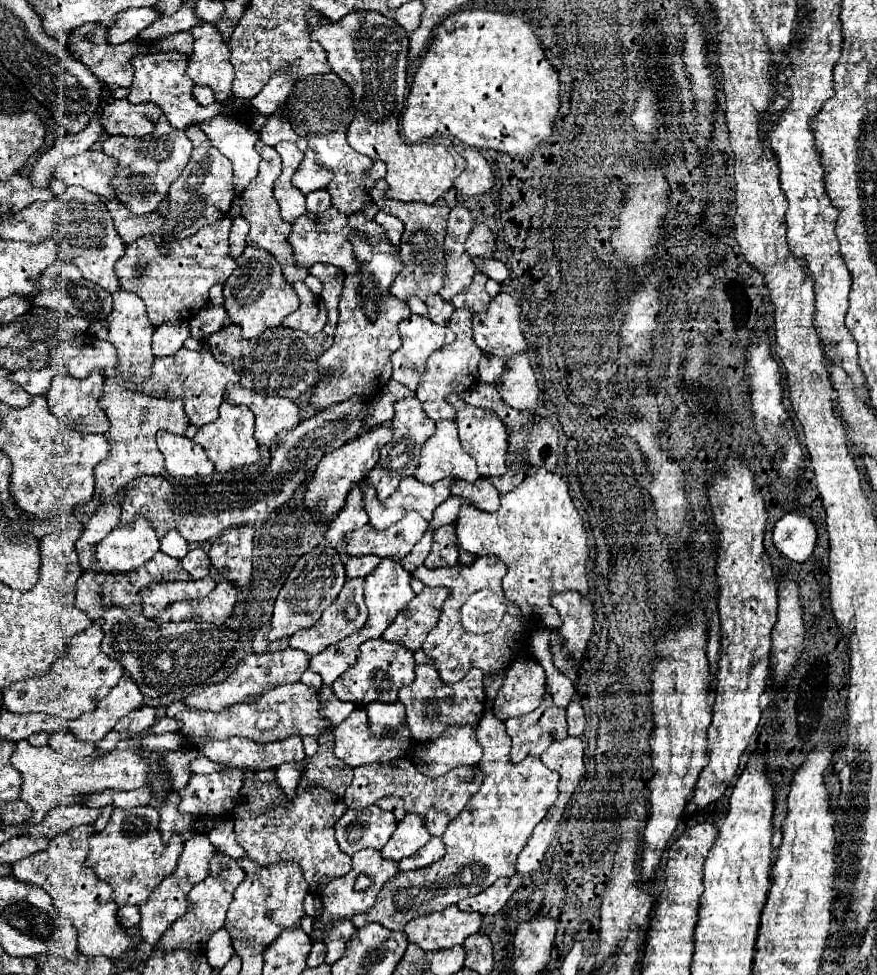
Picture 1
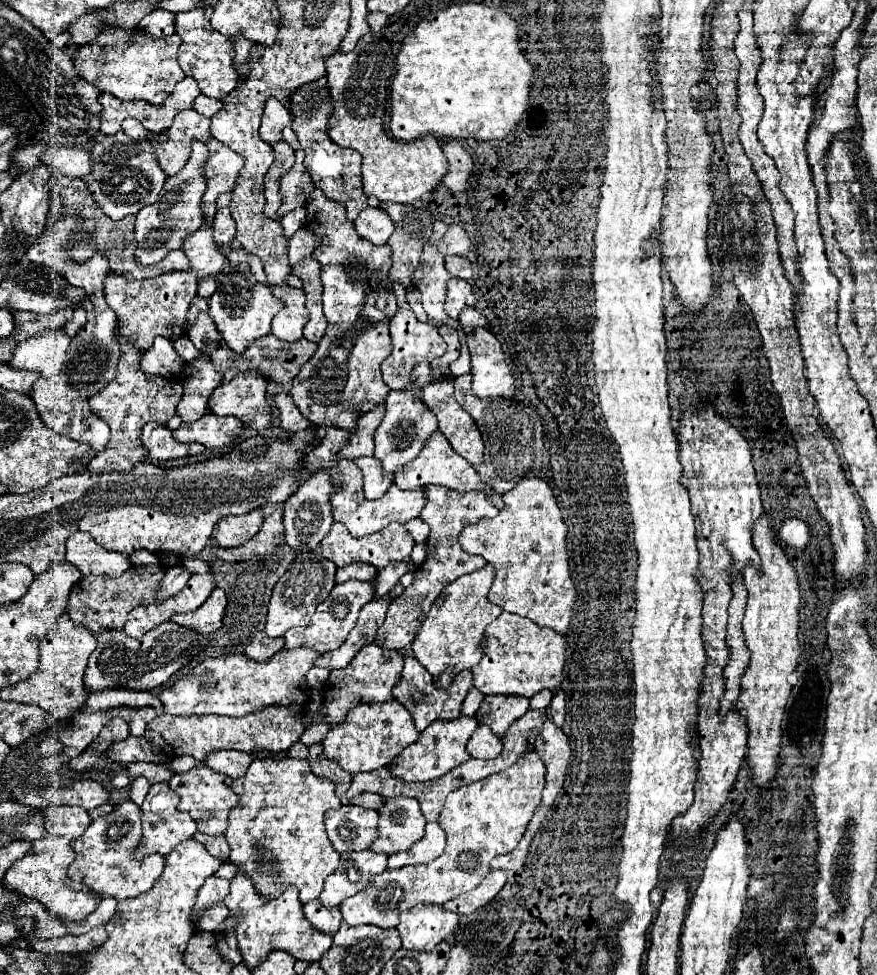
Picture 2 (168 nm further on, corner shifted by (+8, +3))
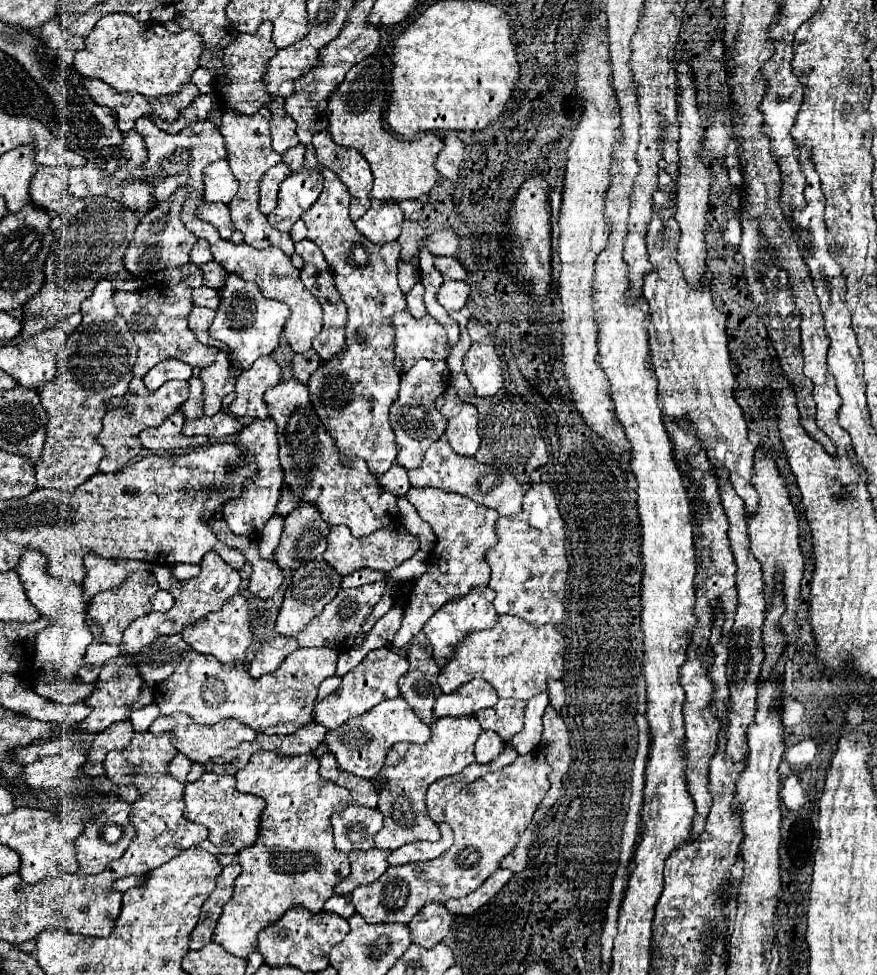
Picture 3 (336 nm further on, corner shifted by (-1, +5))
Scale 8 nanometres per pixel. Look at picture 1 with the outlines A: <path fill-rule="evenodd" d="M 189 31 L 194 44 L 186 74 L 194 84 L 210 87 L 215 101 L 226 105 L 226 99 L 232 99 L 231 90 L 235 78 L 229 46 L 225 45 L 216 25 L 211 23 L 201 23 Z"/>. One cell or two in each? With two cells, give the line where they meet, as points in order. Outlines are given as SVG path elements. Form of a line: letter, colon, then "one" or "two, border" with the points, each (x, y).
A: one

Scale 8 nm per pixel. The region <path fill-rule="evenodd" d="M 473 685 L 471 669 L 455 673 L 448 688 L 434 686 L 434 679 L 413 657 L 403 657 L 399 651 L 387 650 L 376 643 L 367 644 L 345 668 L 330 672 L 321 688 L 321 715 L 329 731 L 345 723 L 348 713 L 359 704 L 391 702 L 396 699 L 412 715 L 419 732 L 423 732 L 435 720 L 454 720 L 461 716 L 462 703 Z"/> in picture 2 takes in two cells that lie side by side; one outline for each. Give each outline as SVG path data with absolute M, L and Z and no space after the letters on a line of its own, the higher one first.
M373 643L363 646L345 668L331 671L326 684L321 688L322 721L329 731L345 723L348 713L359 704L391 702L394 699L392 690L400 681L403 665L403 656L399 651L387 650Z
M403 657L403 670L400 681L392 690L394 699L402 704L412 715L413 722L419 732L423 732L435 720L454 720L461 716L462 703L473 685L471 669L455 673L455 678L448 688L439 689L434 686L434 679L413 657Z

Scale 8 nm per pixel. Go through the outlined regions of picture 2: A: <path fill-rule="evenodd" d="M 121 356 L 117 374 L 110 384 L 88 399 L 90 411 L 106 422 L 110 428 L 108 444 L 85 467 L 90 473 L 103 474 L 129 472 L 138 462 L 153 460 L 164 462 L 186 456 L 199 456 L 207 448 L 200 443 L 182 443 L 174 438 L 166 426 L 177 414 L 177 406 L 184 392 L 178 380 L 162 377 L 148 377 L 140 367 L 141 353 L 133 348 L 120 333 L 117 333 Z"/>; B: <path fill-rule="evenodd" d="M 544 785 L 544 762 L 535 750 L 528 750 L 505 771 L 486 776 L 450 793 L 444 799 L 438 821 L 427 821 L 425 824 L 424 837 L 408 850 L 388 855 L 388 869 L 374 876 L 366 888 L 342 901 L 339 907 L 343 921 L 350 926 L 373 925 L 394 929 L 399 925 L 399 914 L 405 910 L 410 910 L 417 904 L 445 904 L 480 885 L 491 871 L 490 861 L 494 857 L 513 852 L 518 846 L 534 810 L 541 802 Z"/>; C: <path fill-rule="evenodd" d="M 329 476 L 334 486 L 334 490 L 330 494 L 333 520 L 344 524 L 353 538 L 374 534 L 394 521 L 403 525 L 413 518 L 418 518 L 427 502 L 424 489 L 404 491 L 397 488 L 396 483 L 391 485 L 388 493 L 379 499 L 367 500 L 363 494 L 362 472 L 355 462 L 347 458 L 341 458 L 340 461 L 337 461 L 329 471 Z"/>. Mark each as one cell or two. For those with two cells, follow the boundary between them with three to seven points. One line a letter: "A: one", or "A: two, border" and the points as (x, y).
A: two, border (165, 424), (149, 421), (140, 430), (140, 443), (147, 451), (146, 456), (148, 459)
B: two, border (438, 821), (437, 823), (446, 835), (444, 849), (440, 855), (430, 861), (388, 869)
C: one

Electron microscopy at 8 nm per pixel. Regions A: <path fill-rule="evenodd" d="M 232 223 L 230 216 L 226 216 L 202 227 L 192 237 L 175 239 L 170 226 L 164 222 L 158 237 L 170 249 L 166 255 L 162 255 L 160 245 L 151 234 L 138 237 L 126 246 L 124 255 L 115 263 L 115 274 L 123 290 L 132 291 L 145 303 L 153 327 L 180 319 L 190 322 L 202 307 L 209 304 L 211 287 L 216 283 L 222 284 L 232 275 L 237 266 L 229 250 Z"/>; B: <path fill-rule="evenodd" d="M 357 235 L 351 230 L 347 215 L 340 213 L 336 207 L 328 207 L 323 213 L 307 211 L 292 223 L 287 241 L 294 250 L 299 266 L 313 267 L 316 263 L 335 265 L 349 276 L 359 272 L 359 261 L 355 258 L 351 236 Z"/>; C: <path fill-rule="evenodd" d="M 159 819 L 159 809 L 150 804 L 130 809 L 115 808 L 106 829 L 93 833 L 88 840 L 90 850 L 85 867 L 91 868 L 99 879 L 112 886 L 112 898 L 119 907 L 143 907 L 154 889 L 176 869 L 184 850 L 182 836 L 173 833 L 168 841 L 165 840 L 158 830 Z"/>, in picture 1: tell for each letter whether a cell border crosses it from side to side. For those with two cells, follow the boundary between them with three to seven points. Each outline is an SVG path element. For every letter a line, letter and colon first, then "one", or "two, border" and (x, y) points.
A: one
B: one
C: one

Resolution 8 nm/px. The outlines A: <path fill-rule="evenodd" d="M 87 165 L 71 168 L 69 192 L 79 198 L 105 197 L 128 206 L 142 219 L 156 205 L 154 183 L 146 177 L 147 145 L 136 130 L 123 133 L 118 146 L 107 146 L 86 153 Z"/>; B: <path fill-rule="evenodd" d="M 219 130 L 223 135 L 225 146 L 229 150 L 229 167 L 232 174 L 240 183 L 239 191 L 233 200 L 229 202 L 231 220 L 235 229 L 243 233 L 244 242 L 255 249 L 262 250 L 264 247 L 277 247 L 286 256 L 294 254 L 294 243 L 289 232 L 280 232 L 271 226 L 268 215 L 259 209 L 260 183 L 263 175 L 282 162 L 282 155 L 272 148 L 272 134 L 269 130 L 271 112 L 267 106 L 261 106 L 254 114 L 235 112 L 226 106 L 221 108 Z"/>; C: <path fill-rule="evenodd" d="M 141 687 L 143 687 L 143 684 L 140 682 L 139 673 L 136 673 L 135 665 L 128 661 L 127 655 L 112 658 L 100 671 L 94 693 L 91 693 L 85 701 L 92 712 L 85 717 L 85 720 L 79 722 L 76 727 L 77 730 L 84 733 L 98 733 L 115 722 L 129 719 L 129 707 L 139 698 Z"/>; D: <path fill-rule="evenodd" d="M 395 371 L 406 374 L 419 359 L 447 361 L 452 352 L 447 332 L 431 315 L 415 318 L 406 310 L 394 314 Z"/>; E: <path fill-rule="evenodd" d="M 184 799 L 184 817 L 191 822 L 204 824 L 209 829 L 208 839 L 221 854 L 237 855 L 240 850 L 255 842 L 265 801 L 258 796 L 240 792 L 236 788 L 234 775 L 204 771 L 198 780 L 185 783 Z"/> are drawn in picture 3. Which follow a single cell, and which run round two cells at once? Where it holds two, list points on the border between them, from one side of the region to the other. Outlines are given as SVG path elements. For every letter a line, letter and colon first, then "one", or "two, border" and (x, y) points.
A: one
B: one
C: one
D: one
E: one

